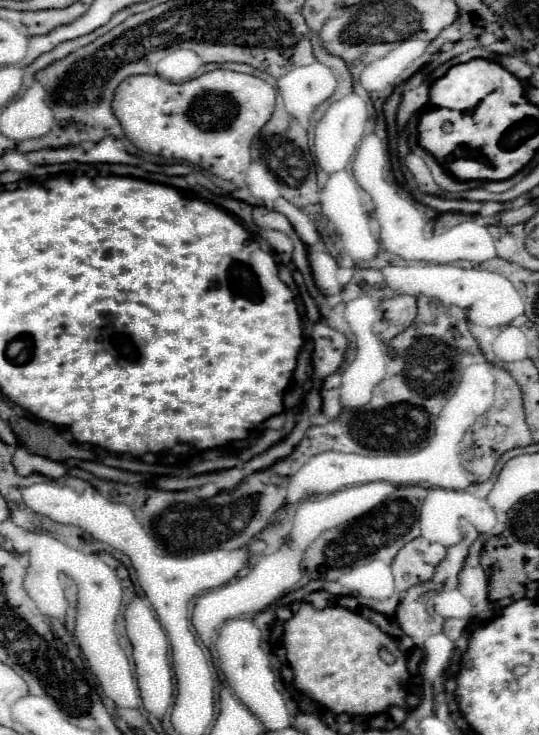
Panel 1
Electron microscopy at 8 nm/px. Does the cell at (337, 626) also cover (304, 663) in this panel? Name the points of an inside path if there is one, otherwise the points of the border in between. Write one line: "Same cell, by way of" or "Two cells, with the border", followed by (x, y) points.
Same cell, by way of (320, 647)

